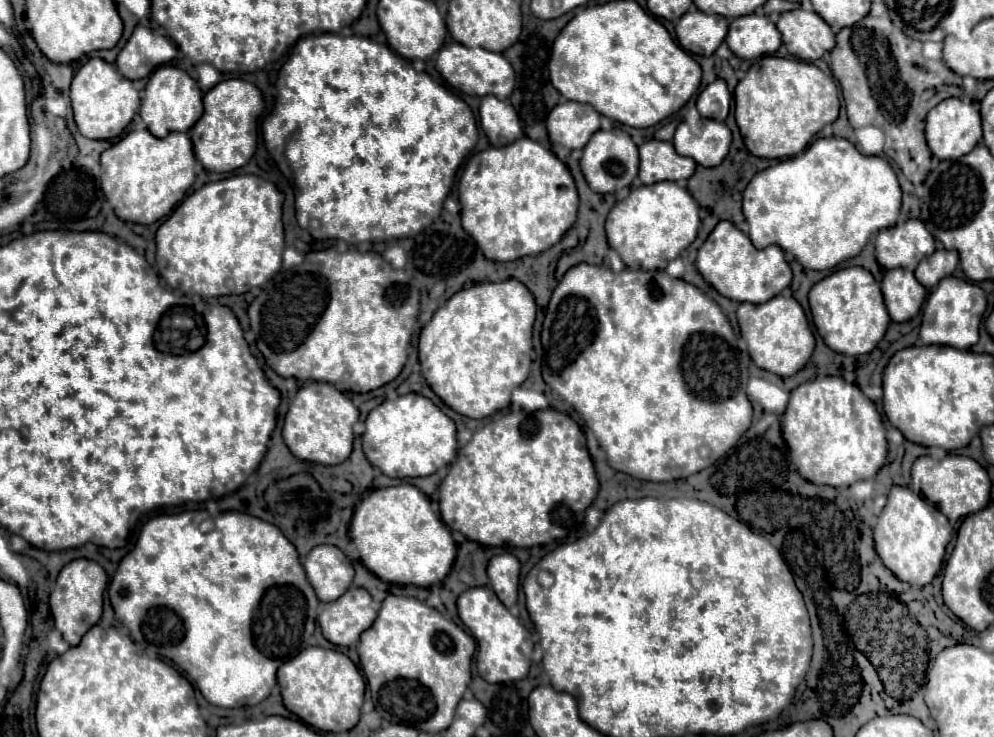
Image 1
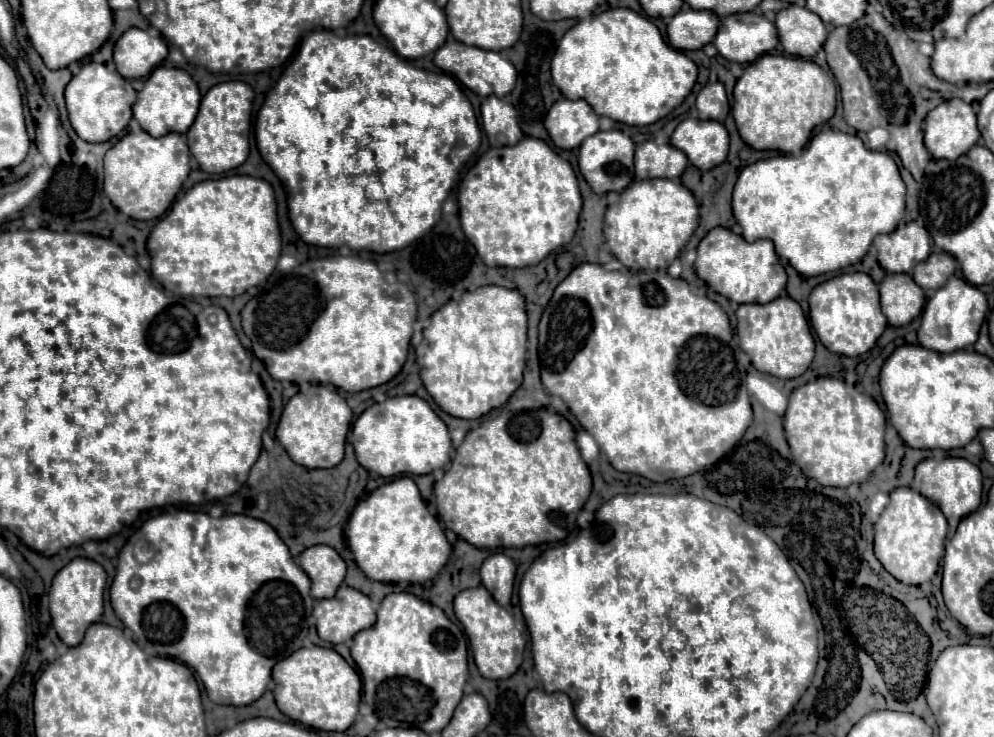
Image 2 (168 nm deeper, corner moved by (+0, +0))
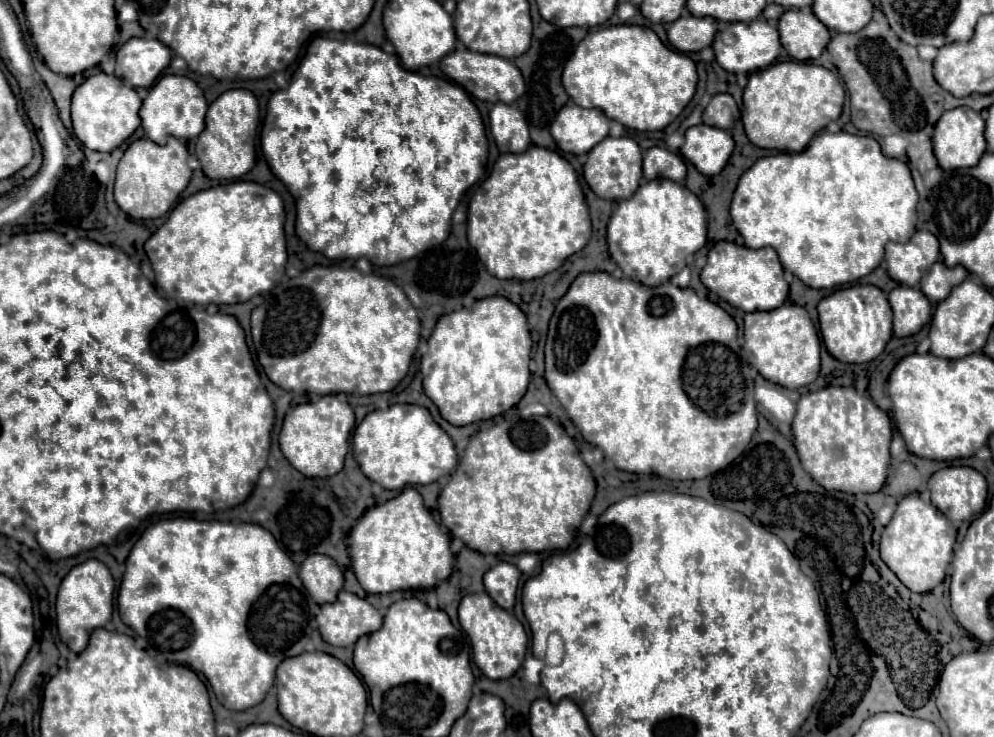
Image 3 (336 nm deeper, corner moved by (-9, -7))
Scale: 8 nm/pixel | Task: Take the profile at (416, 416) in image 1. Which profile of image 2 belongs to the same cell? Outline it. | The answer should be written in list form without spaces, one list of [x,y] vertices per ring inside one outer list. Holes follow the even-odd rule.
[[[394,396],[366,408],[352,426],[352,446],[358,462],[384,478],[400,474],[430,474],[450,462],[452,442],[446,424],[418,396]]]

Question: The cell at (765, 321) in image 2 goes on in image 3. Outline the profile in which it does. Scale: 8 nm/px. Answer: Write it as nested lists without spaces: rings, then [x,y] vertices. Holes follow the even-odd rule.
[[[783,305],[773,311],[755,311],[745,315],[745,343],[749,363],[771,383],[787,389],[809,385],[819,375],[819,335],[809,313],[799,305]]]

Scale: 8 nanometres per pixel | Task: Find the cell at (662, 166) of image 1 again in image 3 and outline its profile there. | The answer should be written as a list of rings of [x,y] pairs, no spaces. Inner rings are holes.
[[[651,147],[643,155],[643,177],[647,181],[651,179],[683,181],[685,173],[687,173],[685,161],[677,153],[671,153],[661,147]]]

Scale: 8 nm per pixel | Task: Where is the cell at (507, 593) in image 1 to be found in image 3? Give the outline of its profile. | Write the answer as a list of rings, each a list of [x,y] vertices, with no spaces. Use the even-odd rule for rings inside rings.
[[[497,563],[483,577],[487,593],[495,599],[495,603],[507,611],[515,605],[515,593],[519,587],[519,569],[511,563]]]

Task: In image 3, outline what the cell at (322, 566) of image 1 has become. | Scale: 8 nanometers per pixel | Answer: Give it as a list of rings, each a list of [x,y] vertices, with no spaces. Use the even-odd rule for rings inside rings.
[[[309,555],[299,569],[299,577],[309,595],[321,603],[333,603],[343,589],[345,577],[341,567],[327,555]]]

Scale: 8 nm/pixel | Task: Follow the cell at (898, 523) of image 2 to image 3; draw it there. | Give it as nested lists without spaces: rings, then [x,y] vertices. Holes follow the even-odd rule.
[[[907,495],[899,501],[891,523],[881,535],[881,559],[907,589],[915,593],[927,593],[945,579],[945,571],[953,557],[955,537],[957,529],[953,529],[943,513],[923,503],[917,495]]]

